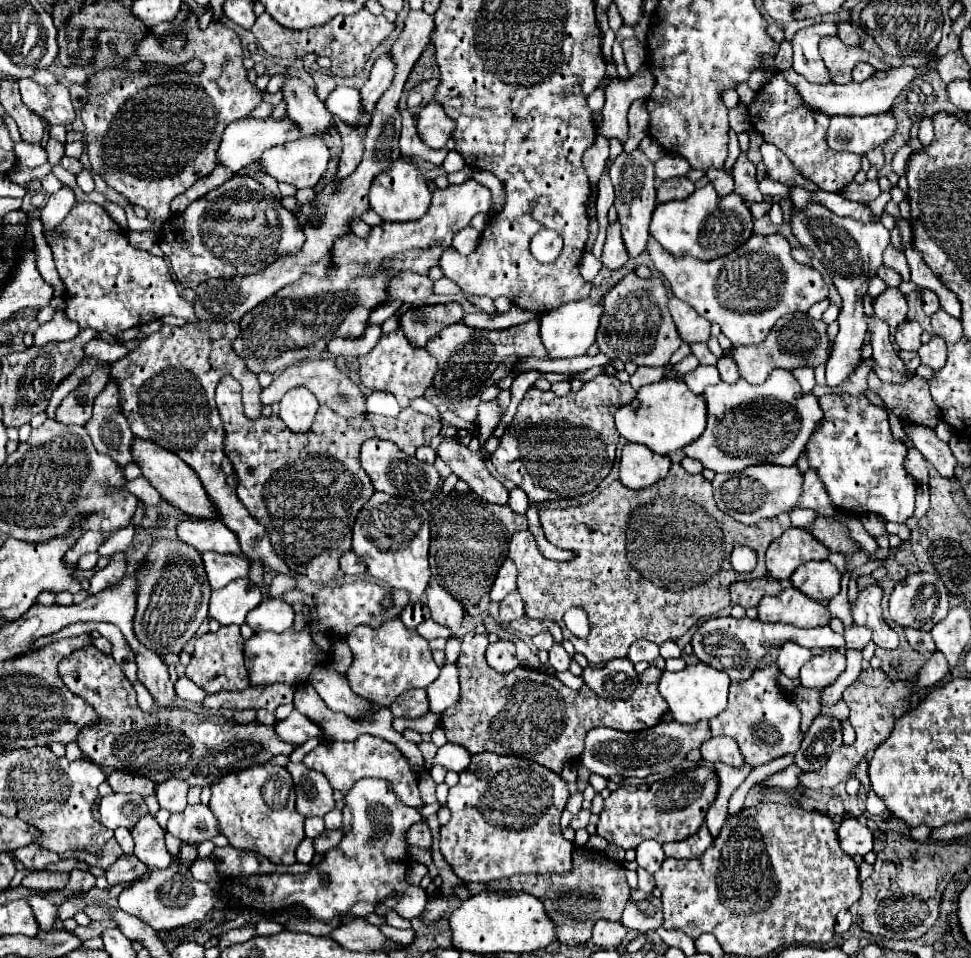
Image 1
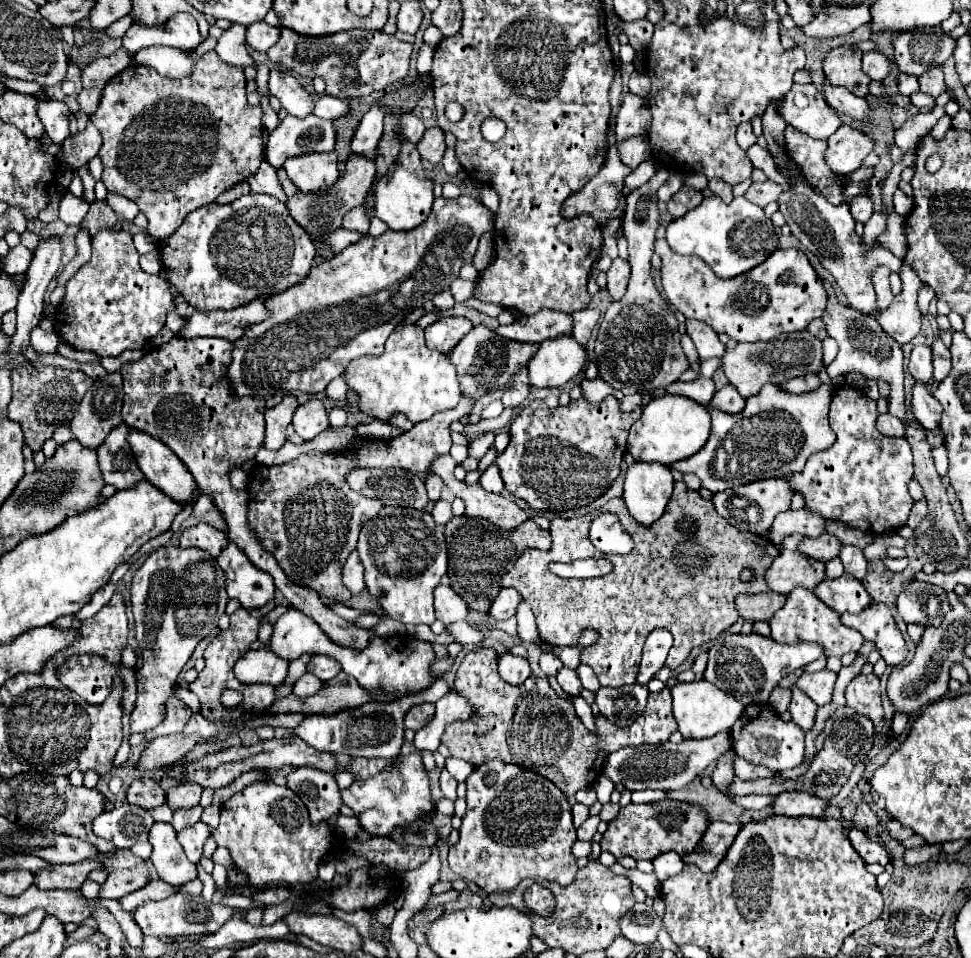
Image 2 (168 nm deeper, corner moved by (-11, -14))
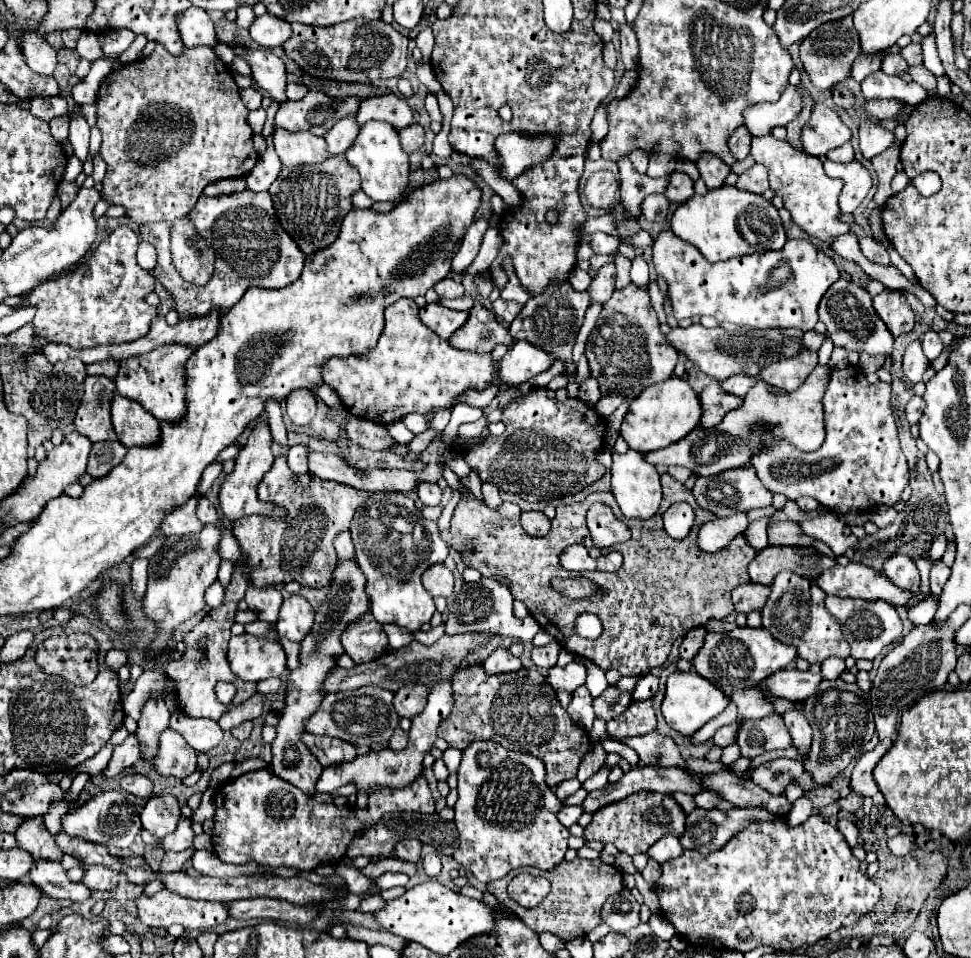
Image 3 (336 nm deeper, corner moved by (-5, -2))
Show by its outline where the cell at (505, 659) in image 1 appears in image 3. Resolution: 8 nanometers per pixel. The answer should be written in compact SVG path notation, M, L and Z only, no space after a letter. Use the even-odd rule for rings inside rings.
M500 646L496 648L486 660L484 660L484 668L490 674L500 674L500 672L514 672L522 668L520 658L516 658L508 648Z

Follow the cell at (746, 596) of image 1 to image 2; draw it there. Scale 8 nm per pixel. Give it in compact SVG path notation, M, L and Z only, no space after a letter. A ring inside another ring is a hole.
M766 592L766 594L740 594L736 596L736 610L744 620L772 620L774 612L784 606L786 596L778 592Z

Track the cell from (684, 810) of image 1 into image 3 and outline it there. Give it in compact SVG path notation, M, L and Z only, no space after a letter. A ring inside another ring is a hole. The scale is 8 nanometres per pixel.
M634 792L632 796L608 804L606 808L594 812L592 822L584 828L586 840L598 840L598 842L612 842L620 852L626 852L628 856L634 856L638 852L646 852L650 844L658 842L658 838L670 834L680 838L686 828L686 814L676 804L676 800L670 794L660 792Z

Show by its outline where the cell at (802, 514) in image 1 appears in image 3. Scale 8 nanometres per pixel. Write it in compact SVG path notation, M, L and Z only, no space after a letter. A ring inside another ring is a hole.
M736 514L728 518L718 518L714 522L708 522L700 528L698 542L704 552L718 552L724 548L734 536L742 534L750 526L750 520L746 514Z

